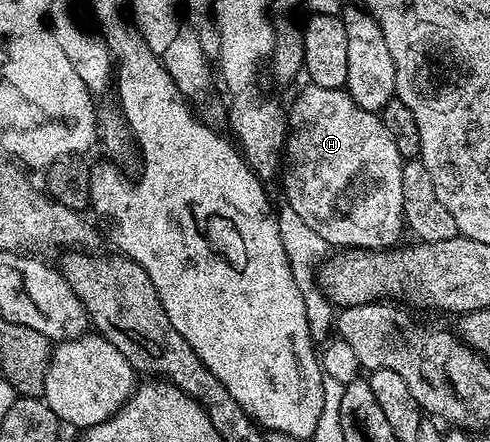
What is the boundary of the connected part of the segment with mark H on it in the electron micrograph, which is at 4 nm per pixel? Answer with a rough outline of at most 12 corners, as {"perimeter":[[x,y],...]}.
{"perimeter":[[304,87],[286,205],[332,247],[394,247],[397,152],[346,89]]}

